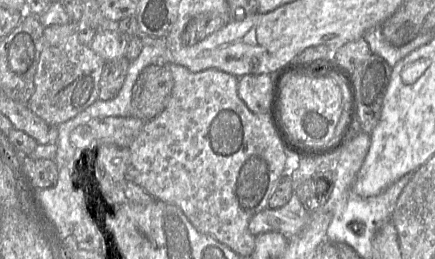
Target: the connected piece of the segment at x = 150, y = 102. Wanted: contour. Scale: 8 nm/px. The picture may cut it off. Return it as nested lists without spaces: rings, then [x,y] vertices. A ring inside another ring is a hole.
[[[167,65],[146,66],[132,88],[132,116],[144,122],[158,116],[170,101],[173,85],[173,76]]]

